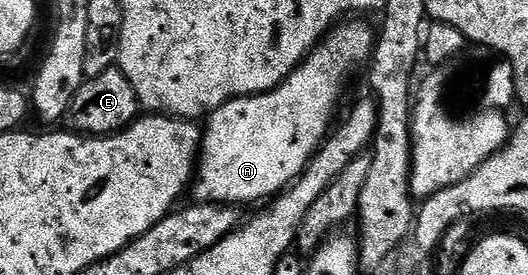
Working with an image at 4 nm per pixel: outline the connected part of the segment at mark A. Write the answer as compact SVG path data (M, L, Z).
M351 17L339 21L315 44L302 63L298 63L271 91L260 95L243 95L240 99L231 99L216 111L210 112L201 131L201 154L197 160L197 170L193 176L194 198L201 203L220 205L244 205L255 203L258 199L270 200L284 189L292 186L302 175L312 155L319 150L324 139L332 130L331 118L335 115L335 106L339 103L339 94L343 86L351 79L358 67L366 68L371 61L377 38L373 27L362 23L362 18Z

